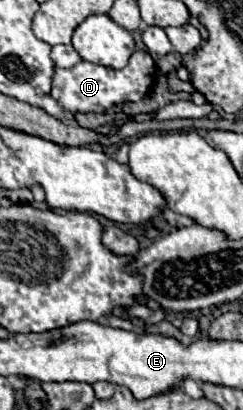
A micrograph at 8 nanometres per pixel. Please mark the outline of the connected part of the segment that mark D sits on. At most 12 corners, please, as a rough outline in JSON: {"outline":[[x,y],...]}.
{"outline":[[135,51],[119,71],[55,67],[49,95],[71,113],[141,101],[157,67]]}

